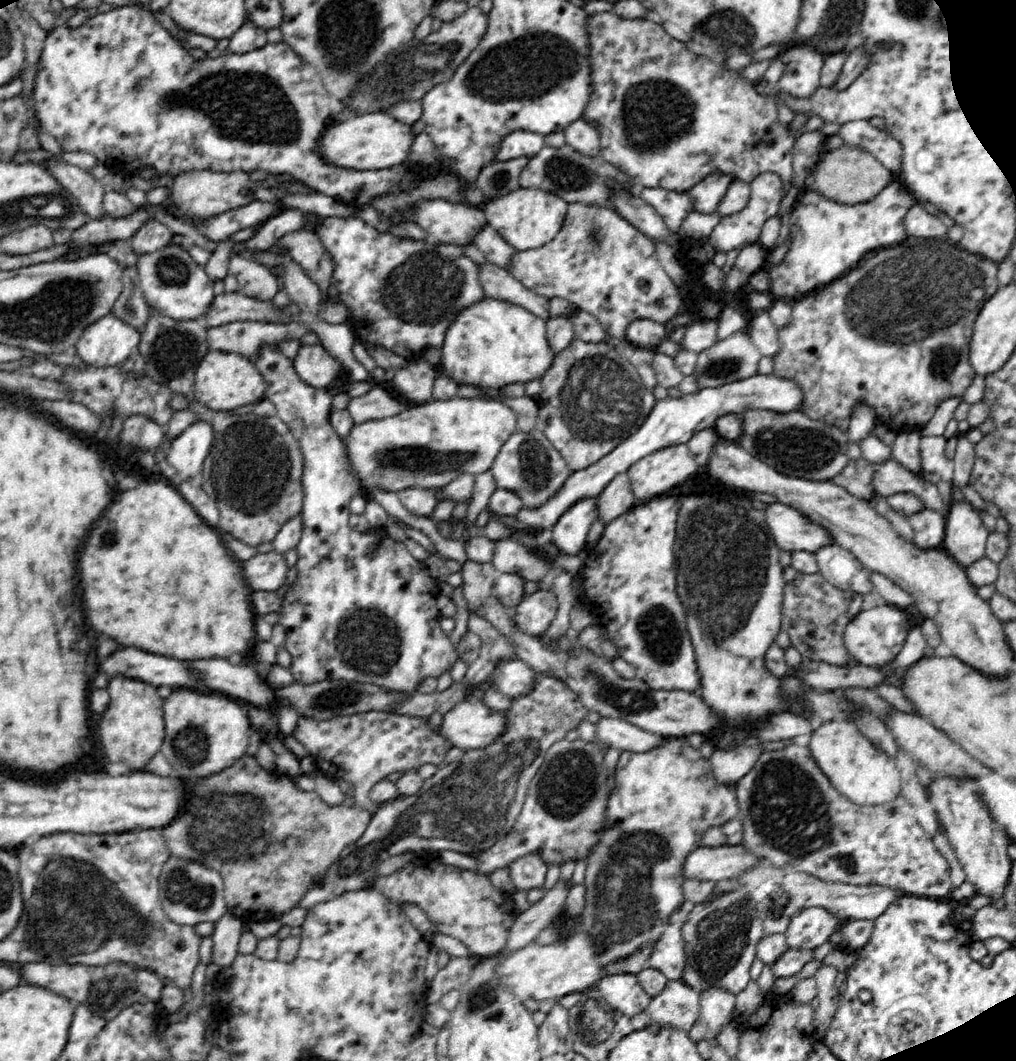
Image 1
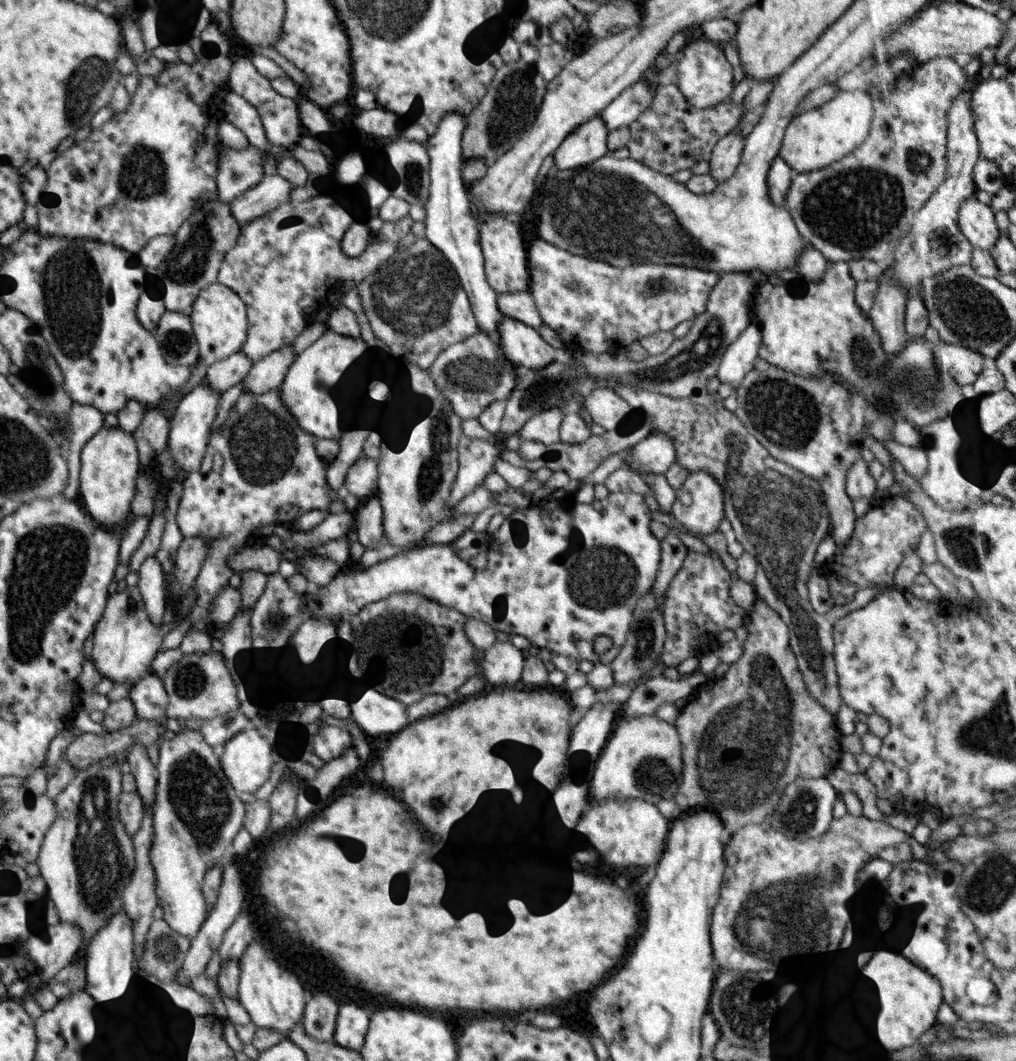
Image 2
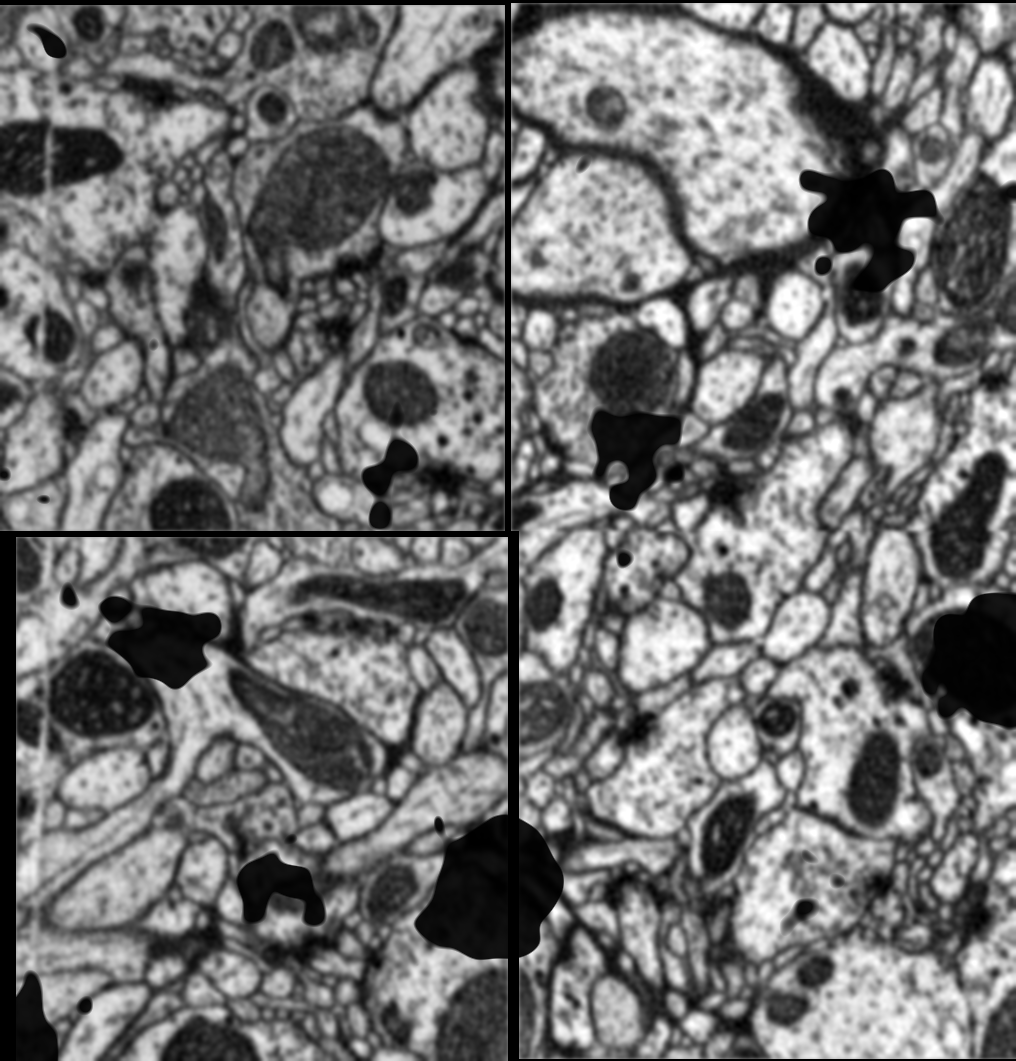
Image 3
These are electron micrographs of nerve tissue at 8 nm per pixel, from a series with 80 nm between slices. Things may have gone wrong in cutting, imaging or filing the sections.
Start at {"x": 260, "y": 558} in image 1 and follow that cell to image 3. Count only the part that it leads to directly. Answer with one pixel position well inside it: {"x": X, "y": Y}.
{"x": 542, "y": 331}

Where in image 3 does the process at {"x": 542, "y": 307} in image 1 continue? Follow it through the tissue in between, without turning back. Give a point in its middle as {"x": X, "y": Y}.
{"x": 724, "y": 661}

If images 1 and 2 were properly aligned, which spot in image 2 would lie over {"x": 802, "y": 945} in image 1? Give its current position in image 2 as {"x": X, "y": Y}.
{"x": 988, "y": 224}

